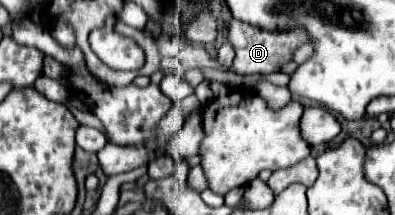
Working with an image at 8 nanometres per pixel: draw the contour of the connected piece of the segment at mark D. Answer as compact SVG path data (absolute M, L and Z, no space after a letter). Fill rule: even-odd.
M230 20L226 38L236 52L234 64L230 66L230 72L234 72L234 74L270 74L280 64L290 60L292 50L296 50L298 46L302 46L306 42L306 34L302 30L290 30L288 34L276 34L276 32L264 32L256 26L250 26L240 20Z

